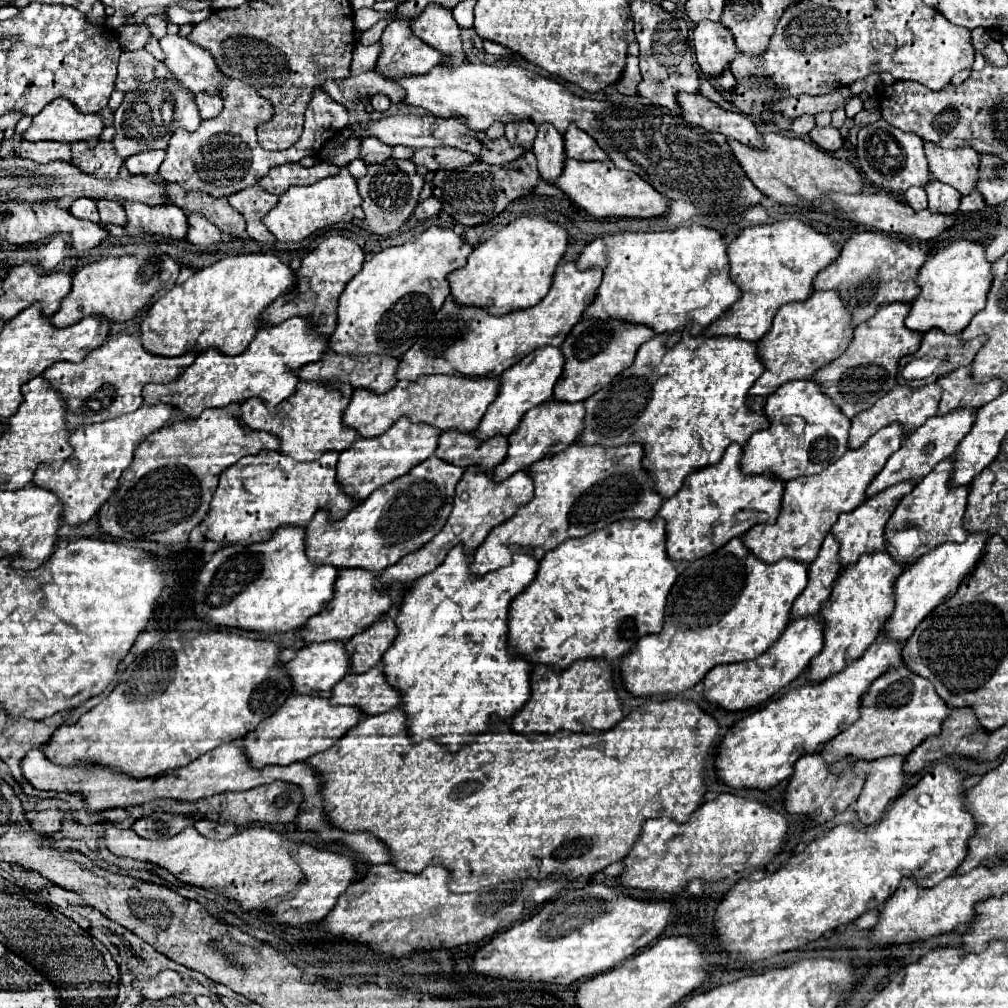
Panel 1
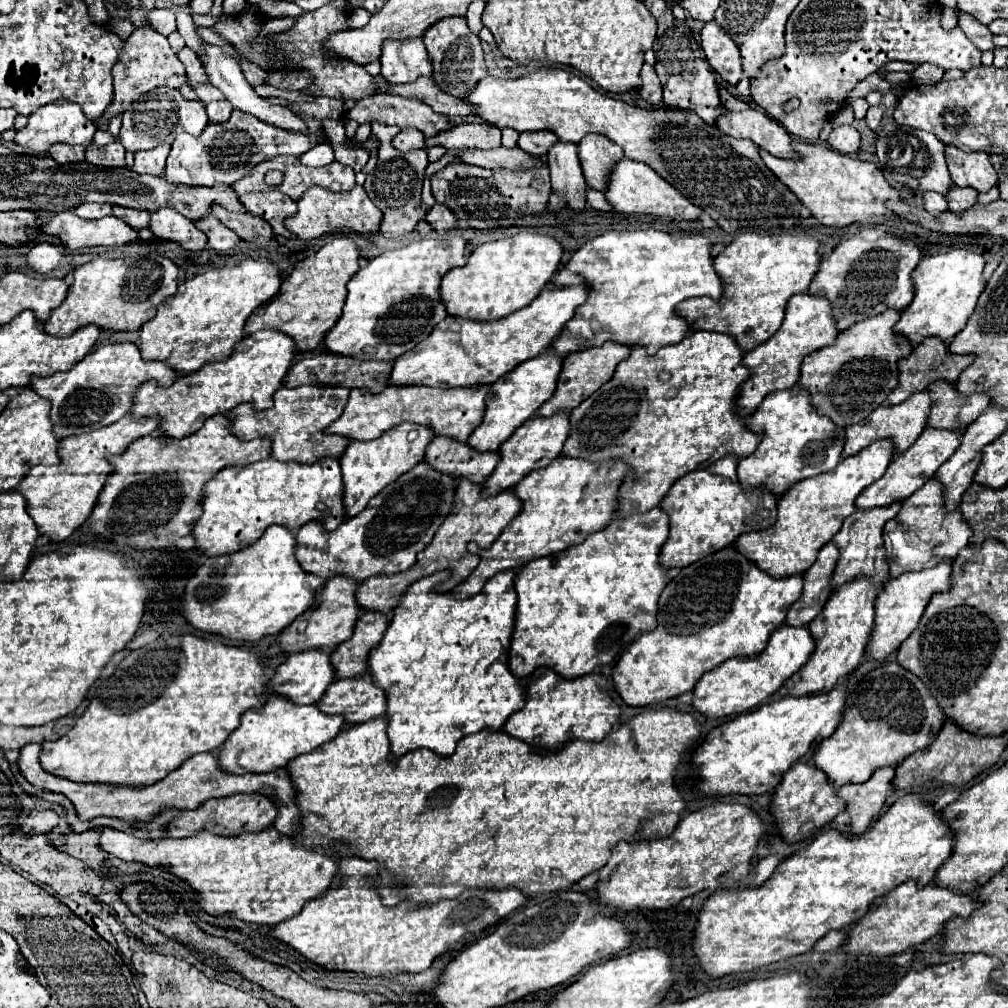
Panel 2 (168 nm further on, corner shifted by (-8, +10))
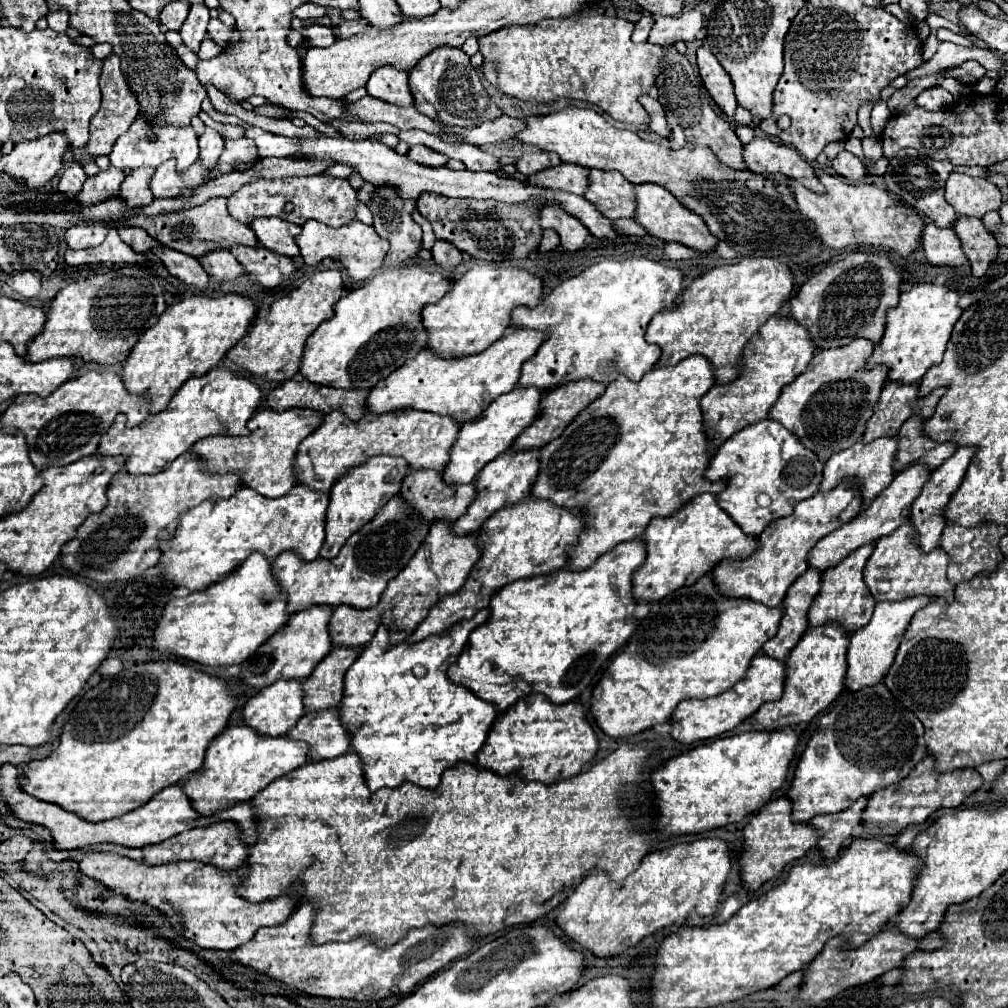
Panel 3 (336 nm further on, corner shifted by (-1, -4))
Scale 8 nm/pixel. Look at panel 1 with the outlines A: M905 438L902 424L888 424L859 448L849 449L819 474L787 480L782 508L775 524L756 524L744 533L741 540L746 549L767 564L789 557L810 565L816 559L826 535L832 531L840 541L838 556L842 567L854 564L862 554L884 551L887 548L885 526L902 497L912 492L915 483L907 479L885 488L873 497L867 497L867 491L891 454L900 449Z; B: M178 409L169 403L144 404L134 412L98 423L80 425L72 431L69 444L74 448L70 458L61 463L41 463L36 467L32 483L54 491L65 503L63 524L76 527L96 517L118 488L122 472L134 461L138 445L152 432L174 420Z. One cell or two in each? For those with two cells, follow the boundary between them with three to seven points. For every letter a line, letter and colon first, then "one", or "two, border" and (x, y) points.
A: two, border (867, 498), (853, 509), (843, 512), (833, 523), (831, 530)
B: one

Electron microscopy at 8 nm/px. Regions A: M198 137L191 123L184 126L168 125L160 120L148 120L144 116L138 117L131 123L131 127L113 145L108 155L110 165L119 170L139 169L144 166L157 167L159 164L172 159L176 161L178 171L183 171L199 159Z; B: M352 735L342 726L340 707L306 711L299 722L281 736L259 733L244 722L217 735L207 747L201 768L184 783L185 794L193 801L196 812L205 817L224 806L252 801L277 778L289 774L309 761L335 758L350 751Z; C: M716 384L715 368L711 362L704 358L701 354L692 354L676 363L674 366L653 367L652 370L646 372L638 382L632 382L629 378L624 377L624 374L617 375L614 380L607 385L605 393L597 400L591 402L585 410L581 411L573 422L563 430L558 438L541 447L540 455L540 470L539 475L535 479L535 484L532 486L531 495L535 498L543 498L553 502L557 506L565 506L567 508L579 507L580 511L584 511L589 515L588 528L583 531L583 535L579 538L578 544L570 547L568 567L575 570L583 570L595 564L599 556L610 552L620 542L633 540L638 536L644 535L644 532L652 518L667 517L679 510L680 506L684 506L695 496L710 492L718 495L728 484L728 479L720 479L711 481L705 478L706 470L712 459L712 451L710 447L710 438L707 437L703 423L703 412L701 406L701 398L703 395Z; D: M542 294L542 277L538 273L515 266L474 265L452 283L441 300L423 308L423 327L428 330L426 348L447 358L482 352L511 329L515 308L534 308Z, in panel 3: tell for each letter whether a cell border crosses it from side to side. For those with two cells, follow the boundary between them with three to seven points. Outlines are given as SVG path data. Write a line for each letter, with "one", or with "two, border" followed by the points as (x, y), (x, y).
A: one
B: two, border (285, 734), (293, 738), (302, 739), (307, 744), (310, 760)
C: one
D: one

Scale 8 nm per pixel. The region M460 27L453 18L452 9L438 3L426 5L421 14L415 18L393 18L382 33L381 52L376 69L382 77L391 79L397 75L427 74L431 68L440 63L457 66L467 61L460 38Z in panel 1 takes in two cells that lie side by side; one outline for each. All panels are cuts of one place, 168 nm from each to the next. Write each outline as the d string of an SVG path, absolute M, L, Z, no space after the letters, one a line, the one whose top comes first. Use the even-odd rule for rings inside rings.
M431 3L409 22L414 35L431 48L443 52L443 65L457 66L467 61L460 38L461 29L453 18L452 9Z
M393 18L382 33L381 52L376 69L382 77L427 74L445 59L443 52L431 48L414 35L407 18Z

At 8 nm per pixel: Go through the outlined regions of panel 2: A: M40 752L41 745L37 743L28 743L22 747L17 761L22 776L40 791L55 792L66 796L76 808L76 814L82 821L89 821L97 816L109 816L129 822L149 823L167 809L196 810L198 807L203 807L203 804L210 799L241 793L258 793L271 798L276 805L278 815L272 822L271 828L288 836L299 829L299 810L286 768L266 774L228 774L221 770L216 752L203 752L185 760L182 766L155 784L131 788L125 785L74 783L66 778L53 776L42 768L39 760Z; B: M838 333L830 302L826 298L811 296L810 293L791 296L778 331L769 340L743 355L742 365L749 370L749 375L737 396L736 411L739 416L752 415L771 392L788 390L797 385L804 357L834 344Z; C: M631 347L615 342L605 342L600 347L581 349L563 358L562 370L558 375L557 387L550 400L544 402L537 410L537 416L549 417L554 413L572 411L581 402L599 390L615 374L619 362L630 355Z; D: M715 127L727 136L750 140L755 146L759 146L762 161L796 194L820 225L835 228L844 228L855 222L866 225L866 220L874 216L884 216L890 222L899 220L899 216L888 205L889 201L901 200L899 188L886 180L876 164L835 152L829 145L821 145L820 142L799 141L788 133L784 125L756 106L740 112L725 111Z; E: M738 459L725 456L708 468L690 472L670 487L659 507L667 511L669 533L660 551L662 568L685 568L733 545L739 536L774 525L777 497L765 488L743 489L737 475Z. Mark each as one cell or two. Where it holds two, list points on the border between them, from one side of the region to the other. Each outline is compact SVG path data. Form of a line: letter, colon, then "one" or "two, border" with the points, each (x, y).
A: one
B: one
C: one
D: two, border (793, 137), (791, 143), (800, 155), (799, 159), (775, 157), (761, 149)
E: one

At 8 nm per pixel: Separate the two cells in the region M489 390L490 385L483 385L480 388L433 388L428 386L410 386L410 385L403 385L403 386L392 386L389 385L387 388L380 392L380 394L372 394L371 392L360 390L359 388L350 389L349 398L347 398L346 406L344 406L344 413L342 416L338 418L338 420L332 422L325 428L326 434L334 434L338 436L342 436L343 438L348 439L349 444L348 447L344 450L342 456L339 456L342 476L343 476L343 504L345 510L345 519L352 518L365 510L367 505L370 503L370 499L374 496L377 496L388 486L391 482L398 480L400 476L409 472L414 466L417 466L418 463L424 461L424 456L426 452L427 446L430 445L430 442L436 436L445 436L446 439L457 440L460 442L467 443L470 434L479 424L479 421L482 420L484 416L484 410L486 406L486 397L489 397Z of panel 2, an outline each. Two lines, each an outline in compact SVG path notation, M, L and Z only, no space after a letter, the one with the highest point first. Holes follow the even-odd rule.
M483 385L480 388L433 388L428 386L392 386L380 392L372 394L371 392L360 390L359 388L350 389L349 398L347 398L344 413L338 420L332 422L325 428L326 434L334 434L348 439L348 441L369 441L380 438L382 434L392 430L402 423L419 424L419 427L431 428L436 436L445 436L446 439L457 440L467 443L470 434L479 424L484 416L486 406L486 397L489 397L490 385Z
M402 423L375 440L349 441L344 453L339 456L343 476L345 519L352 518L365 510L370 499L380 494L388 484L398 480L400 476L424 461L426 448L432 439L434 433L431 428Z

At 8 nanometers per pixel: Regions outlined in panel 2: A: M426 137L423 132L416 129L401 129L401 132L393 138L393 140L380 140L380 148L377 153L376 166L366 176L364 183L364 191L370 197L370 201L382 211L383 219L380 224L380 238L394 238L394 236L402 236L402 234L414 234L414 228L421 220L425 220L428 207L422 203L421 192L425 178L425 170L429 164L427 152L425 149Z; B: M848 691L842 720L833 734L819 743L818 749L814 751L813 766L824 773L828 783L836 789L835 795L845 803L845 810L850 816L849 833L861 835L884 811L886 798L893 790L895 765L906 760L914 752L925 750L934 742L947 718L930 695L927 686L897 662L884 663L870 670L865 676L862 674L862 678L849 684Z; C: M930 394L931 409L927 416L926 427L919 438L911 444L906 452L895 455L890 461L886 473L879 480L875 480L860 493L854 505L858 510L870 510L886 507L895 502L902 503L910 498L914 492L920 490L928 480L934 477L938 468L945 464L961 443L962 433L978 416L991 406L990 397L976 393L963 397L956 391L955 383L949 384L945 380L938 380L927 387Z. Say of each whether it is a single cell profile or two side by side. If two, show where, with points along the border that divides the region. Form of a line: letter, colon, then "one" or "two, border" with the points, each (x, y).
A: two, border (393, 140), (391, 143), (400, 151), (424, 149)
B: two, border (894, 766), (885, 765), (880, 767), (866, 781), (845, 784), (836, 789)
C: two, border (926, 427), (944, 429), (962, 431)

